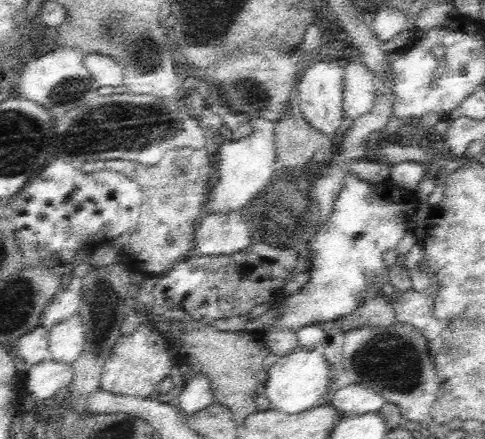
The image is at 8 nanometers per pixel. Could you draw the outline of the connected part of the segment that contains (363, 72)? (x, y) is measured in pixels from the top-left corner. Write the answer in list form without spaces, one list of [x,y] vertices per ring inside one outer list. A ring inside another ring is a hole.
[[[360,56],[343,64],[343,99],[345,116],[354,120],[361,114],[370,112],[379,84],[372,71],[366,67]]]

